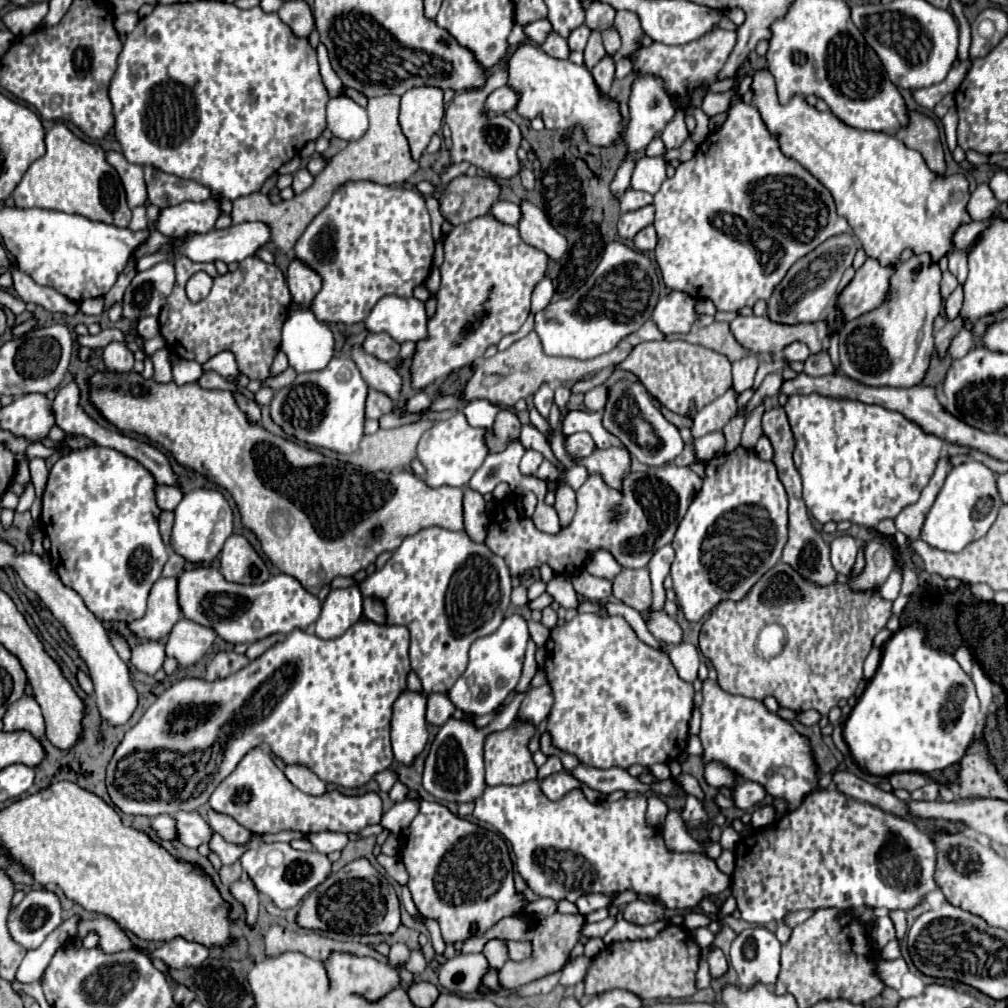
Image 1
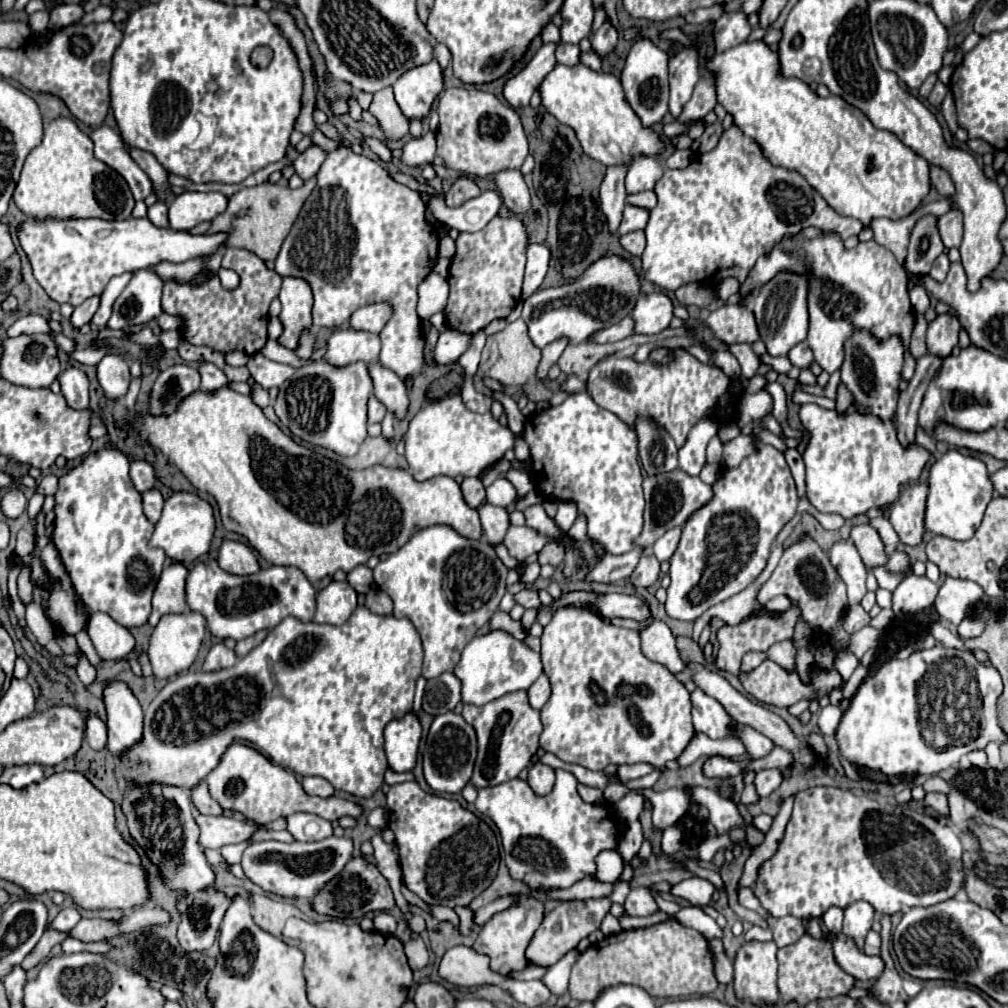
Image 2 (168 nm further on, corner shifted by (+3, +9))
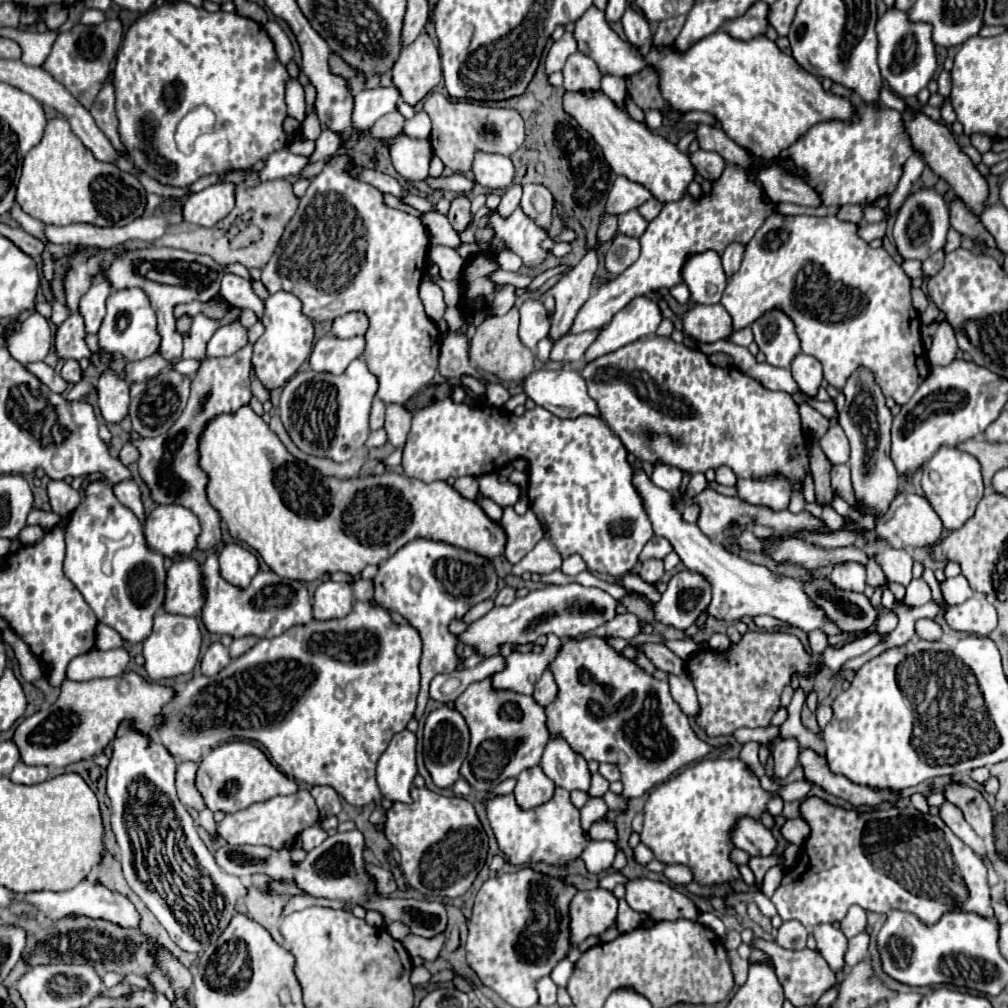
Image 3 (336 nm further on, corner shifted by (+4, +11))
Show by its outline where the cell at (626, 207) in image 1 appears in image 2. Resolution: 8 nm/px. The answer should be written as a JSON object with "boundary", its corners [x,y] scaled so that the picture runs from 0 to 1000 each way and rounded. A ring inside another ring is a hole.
{"boundary":[[[636,189],[634,193],[624,193],[622,201],[632,203],[632,205],[640,205],[640,207],[648,207],[652,201],[652,195],[648,189]]]}

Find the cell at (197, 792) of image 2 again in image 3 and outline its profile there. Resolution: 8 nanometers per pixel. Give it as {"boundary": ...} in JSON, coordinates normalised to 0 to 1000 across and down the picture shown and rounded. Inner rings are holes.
{"boundary":[[[179,755],[177,763],[175,763],[175,785],[177,785],[177,793],[181,795],[181,799],[190,801],[194,805],[200,805],[204,799],[200,795],[200,789],[196,787],[194,779],[192,779],[192,769],[194,769],[196,759],[192,755]]]}

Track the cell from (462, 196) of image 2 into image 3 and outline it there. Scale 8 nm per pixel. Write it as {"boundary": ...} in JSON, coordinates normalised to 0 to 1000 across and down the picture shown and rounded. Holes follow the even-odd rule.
{"boundary":[[[456,193],[448,199],[448,205],[446,205],[446,211],[444,211],[444,219],[446,223],[450,225],[450,229],[458,231],[464,227],[466,223],[466,197],[462,193]]]}

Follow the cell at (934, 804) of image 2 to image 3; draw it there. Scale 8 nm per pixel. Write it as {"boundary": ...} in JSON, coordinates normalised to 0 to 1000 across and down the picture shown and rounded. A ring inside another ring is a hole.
{"boundary":[[[937,797],[935,801],[933,801],[933,811],[935,811],[935,814],[970,848],[970,850],[980,850],[980,844],[978,844],[978,836],[966,826],[966,822],[958,816],[958,813],[954,811],[954,805],[948,801],[948,799],[944,799],[944,797]]]}

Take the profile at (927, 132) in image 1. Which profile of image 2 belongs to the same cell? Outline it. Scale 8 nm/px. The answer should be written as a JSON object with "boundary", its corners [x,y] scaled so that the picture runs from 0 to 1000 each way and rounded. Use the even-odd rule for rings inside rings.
{"boundary":[[[924,166],[924,182],[930,186],[934,193],[945,195],[947,184],[943,182],[943,176],[939,174],[939,170],[936,170],[936,166]]]}

